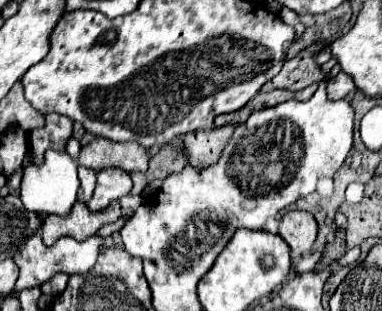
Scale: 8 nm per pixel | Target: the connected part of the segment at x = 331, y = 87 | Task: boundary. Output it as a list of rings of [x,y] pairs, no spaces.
[[[343,71],[337,77],[329,77],[329,81],[327,81],[327,95],[333,101],[345,99],[353,89],[355,89],[353,79],[347,73],[343,73]]]

